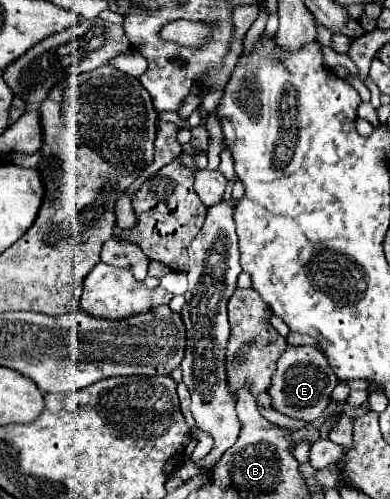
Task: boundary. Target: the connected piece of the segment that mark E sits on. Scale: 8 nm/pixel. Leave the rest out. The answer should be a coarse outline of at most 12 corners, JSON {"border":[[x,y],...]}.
{"border":[[288,346],[268,394],[314,422],[338,378],[318,348]]}

